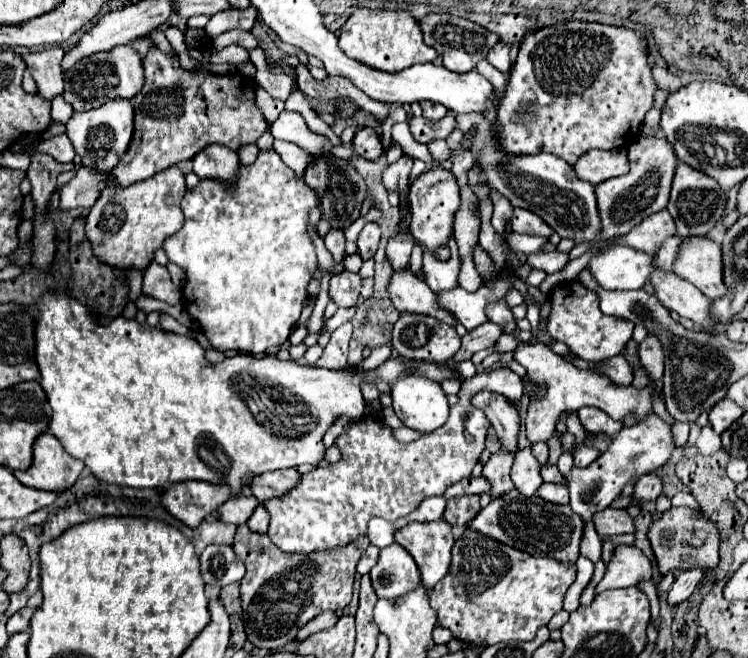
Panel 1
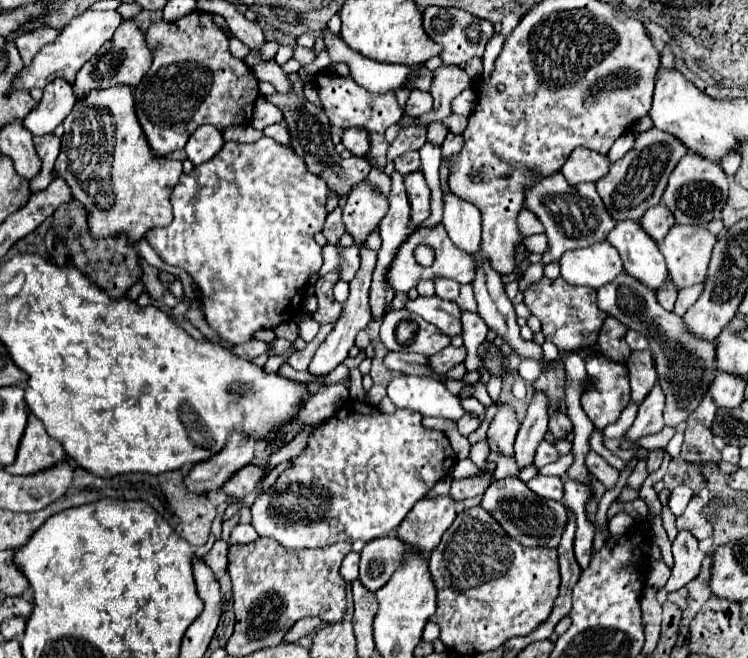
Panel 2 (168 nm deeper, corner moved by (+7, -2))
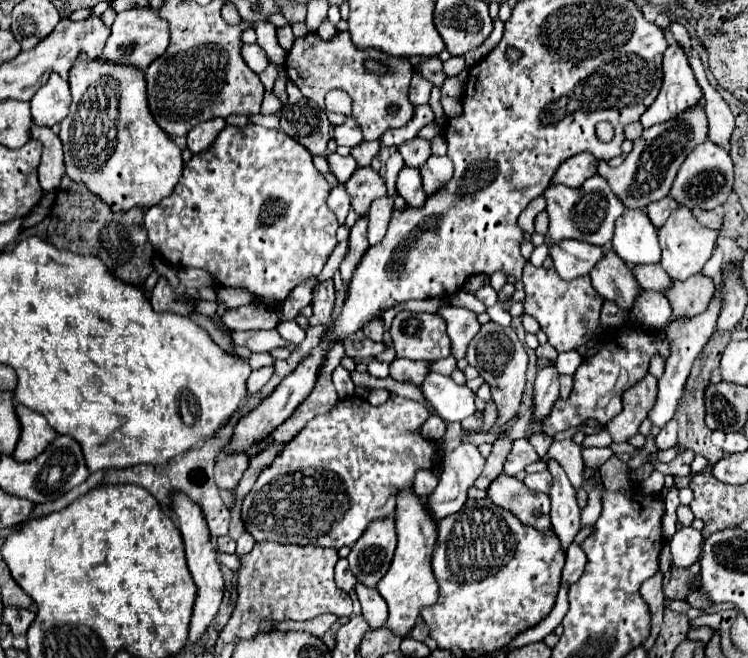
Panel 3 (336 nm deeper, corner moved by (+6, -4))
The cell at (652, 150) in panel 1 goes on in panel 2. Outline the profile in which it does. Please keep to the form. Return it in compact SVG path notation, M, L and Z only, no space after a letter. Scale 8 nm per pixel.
M651 127L643 133L639 133L635 137L633 149L629 149L623 159L611 163L609 173L595 183L601 199L605 201L605 207L609 207L609 213L613 215L613 219L615 221L625 221L625 219L639 221L649 207L657 205L665 191L667 177L671 175L673 167L681 161L681 157L685 157L687 153L689 153L689 149L685 149L685 145L667 131Z

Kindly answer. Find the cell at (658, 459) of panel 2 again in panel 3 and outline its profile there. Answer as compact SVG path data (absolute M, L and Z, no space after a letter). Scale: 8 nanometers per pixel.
M672 419L672 421L668 421L668 423L662 427L662 431L658 433L658 437L656 437L656 449L658 449L658 451L666 451L666 449L674 447L674 445L678 443L676 433L678 433L678 423Z

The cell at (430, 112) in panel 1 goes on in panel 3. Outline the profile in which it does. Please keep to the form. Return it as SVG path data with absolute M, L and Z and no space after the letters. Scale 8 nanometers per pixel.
M414 75L412 77L412 83L410 83L410 91L408 91L408 99L414 107L418 105L426 105L430 101L430 91L432 91L432 83L426 81L424 77L420 75Z

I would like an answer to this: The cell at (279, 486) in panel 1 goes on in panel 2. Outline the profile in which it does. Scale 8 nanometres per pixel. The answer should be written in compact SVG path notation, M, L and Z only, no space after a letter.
M249 463L243 469L239 469L231 479L227 479L225 485L221 487L221 491L227 493L227 495L243 499L247 493L253 491L253 487L257 485L257 481L261 477L263 477L263 469L259 469L259 467L255 467L255 465Z

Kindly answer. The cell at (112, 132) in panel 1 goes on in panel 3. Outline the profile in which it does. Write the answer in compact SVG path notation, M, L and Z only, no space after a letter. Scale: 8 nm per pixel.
M80 55L74 69L70 71L70 89L72 109L68 117L60 123L66 177L82 183L90 193L98 195L112 211L130 211L132 207L148 209L170 197L184 169L182 151L168 135L164 135L162 129L156 127L148 111L144 73L126 65L86 61L86 57Z

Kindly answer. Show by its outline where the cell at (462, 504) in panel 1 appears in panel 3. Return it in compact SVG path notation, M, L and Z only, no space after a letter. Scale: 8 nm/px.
M498 439L498 441L494 443L492 453L490 453L490 457L486 459L484 471L482 471L482 475L476 479L474 487L484 489L484 491L488 489L488 485L502 473L502 465L504 465L504 461L506 461L506 455L508 455L510 447L512 447L512 441L510 441L510 439Z

